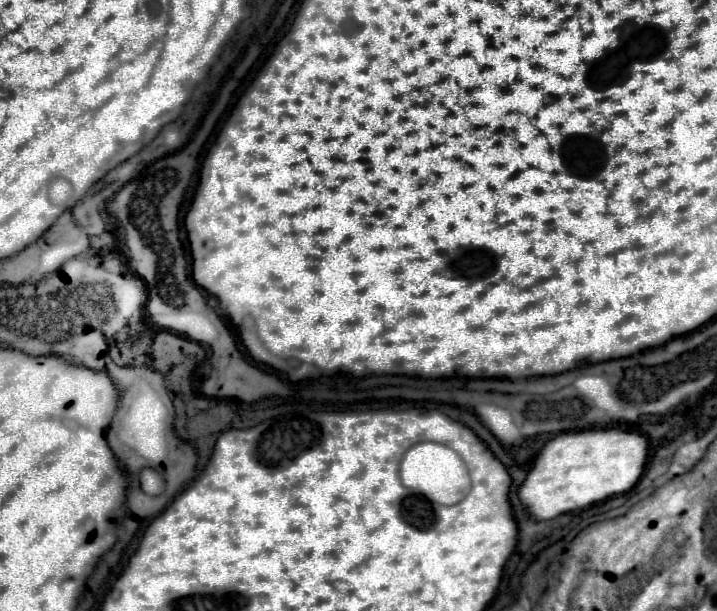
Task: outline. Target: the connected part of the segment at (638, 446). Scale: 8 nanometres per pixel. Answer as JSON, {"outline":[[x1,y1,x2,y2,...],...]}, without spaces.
{"outline":[[615,428,563,432,543,446,525,482,519,486,517,496,529,516,551,520,631,490,643,474,645,458,647,440,633,432,621,432]]}

